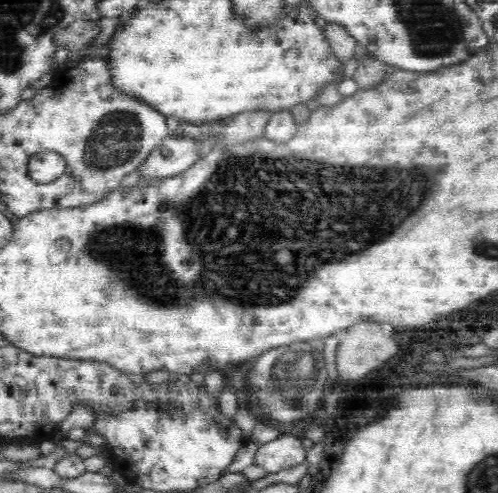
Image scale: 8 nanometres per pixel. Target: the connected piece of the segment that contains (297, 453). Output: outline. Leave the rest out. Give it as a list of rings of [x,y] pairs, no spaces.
[[[286,433],[275,440],[258,445],[253,465],[273,473],[304,461],[305,452],[298,438]]]

